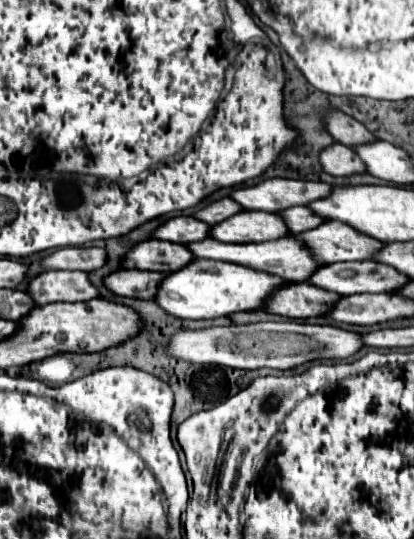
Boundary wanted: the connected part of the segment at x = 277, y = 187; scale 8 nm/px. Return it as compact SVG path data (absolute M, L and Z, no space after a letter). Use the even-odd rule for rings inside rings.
M270 178L262 184L234 190L232 198L246 210L280 212L292 206L308 206L314 200L326 198L330 192L332 186L324 182Z

